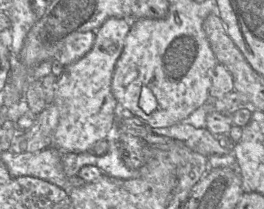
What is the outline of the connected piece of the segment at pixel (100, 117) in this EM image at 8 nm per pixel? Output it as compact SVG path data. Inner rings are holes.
M110 17L104 23L95 31L95 40L94 44L91 48L91 50L85 54L82 58L80 58L78 61L74 62L73 64L67 66L64 68L63 72L57 76L56 82L54 84L54 96L53 101L51 104L55 105L58 108L59 111L59 117L58 117L58 123L54 132L54 138L53 138L53 147L58 149L60 152L86 152L90 151L90 149L93 147L93 145L100 141L112 137L113 130L115 127L115 120L117 112L119 111L118 103L113 96L112 89L111 89L111 83L112 83L112 76L114 73L115 65L118 60L118 58L121 55L121 52L124 47L125 38L130 30L131 21L134 21L136 19L128 19L124 17Z

